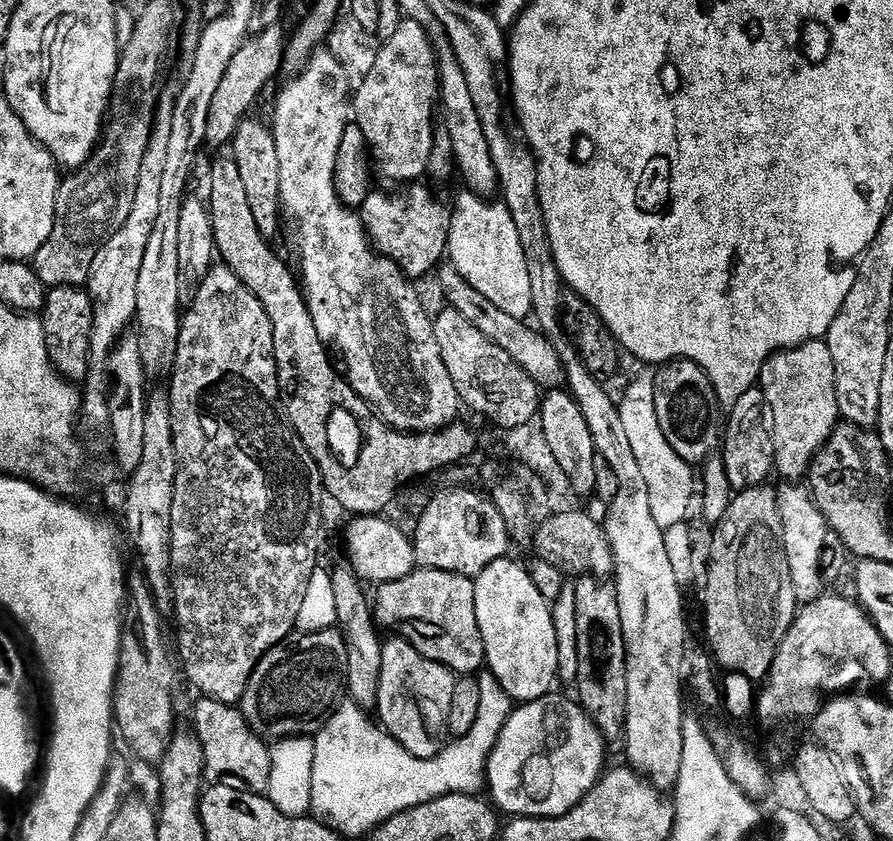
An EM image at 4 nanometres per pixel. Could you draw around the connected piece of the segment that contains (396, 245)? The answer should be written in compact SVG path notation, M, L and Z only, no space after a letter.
M416 192L412 200L391 200L388 196L369 195L366 205L366 227L381 256L392 260L413 282L420 282L440 263L445 263L453 217L428 192Z

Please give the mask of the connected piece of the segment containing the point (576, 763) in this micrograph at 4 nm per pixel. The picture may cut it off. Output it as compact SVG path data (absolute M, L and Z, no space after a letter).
M575 699L549 702L524 702L508 717L496 749L488 756L486 773L487 791L492 791L490 800L505 817L555 820L573 812L593 792L605 775L604 736L587 712Z

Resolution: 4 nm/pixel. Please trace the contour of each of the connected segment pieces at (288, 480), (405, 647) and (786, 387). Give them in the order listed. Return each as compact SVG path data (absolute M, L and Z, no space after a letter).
M227 266L213 267L203 281L204 293L196 304L196 317L192 320L192 333L188 330L180 334L180 355L178 373L180 385L176 396L180 399L180 409L174 415L174 439L176 454L180 457L180 469L176 475L174 490L174 510L172 511L172 562L196 584L177 583L174 588L174 617L188 631L188 636L180 640L178 660L183 675L200 691L201 697L217 700L223 704L239 705L248 693L256 668L265 659L271 648L276 648L292 631L298 628L298 610L302 610L302 598L310 586L310 578L318 570L316 555L320 552L320 523L324 520L324 500L326 489L318 462L306 450L302 438L288 421L281 400L280 375L276 365L274 346L274 326L254 293L236 277Z
M392 639L396 640L387 641L382 650L382 682L375 707L380 712L379 723L411 756L433 760L442 751L440 739L446 736L457 673L418 654L407 640Z
M830 362L812 364L774 381L768 392L766 388L766 404L772 413L770 431L776 441L775 471L779 475L781 472L788 480L807 477L818 453L831 440L842 420L836 389L836 367Z

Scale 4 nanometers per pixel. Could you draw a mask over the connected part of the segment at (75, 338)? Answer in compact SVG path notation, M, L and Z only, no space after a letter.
M53 289L43 315L48 356L69 382L87 381L92 370L92 335L96 329L96 304L83 289Z

